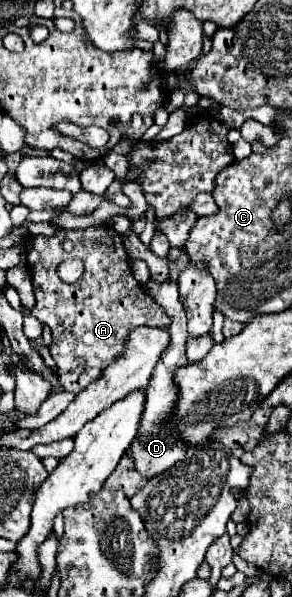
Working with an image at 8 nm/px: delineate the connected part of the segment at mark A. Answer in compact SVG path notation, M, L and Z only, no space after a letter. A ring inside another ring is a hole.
M91 226L87 230L71 230L71 232L59 230L53 238L31 236L31 238L27 238L25 248L27 248L27 256L29 256L29 268L33 268L31 276L33 276L33 288L35 288L35 298L37 298L37 304L33 310L29 310L29 314L51 328L53 342L51 342L49 350L59 368L57 376L59 376L63 390L77 394L83 388L87 388L87 384L91 384L91 380L97 380L103 374L103 370L107 368L107 364L111 364L111 360L115 360L115 356L123 354L125 342L135 328L139 328L139 326L169 328L171 326L171 318L163 312L163 308L159 304L155 304L155 300L151 300L151 296L147 296L145 288L141 288L141 284L133 278L123 240L111 226ZM63 240L73 242L71 252L63 250L63 246L61 246ZM67 258L81 258L83 266L85 266L83 276L75 284L67 284L57 276L59 264Z

